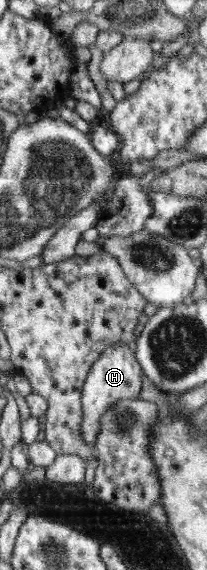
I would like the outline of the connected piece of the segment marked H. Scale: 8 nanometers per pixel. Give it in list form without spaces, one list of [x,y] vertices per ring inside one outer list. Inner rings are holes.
[[[128,342],[114,344],[101,353],[85,383],[82,395],[82,407],[84,408],[82,433],[84,433],[84,441],[94,449],[96,449],[98,435],[102,431],[101,417],[109,412],[110,408],[118,406],[122,401],[136,399],[142,393],[140,391],[142,389],[142,370],[143,367]]]

